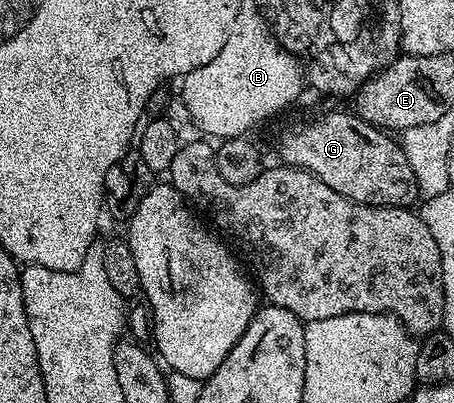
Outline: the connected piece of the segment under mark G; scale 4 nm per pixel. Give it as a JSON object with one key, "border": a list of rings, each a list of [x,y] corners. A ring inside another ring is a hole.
{"border":[[[335,110],[331,114],[321,114],[310,122],[297,122],[290,130],[281,134],[281,143],[277,150],[281,153],[280,161],[286,166],[296,166],[298,170],[305,170],[313,174],[327,188],[335,188],[339,196],[343,196],[352,202],[367,204],[368,206],[403,206],[412,207],[413,201],[418,201],[419,195],[415,174],[411,170],[404,148],[401,144],[392,142],[388,133],[382,132],[375,126],[369,125],[356,113],[344,114],[341,110]]]}

